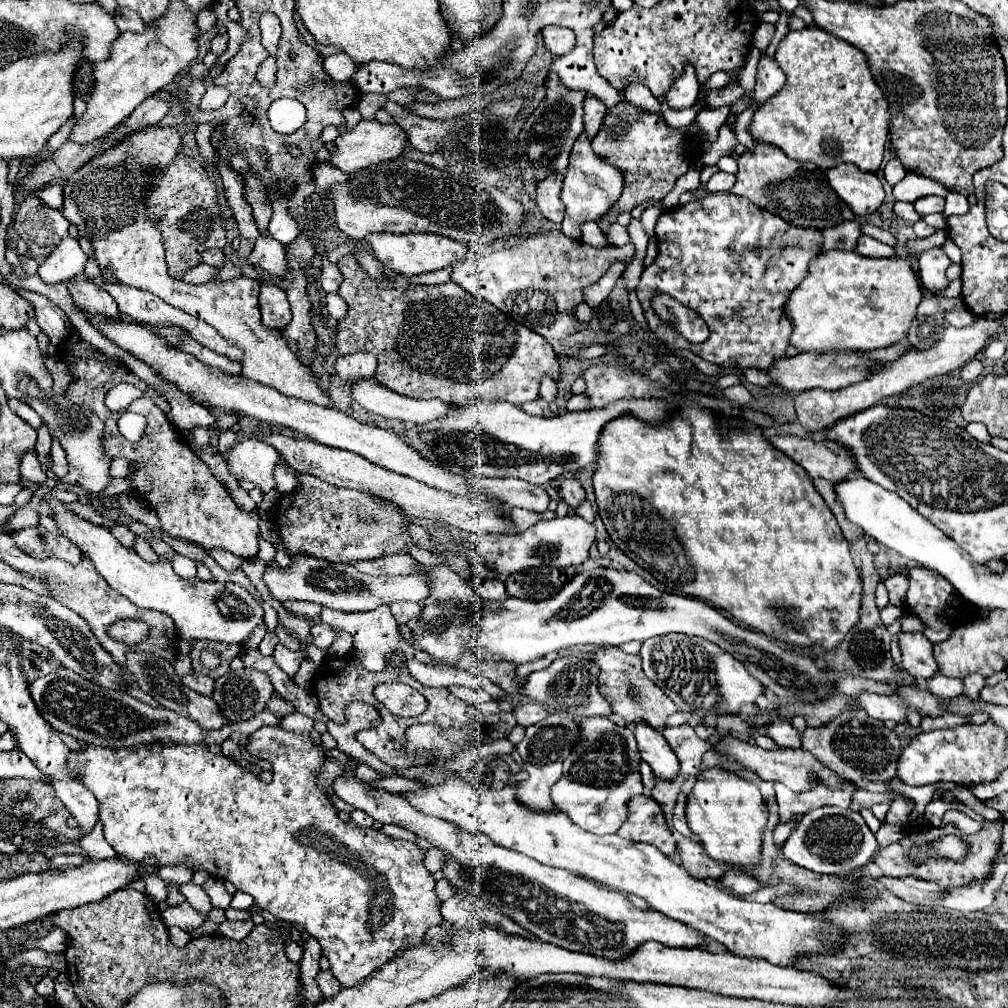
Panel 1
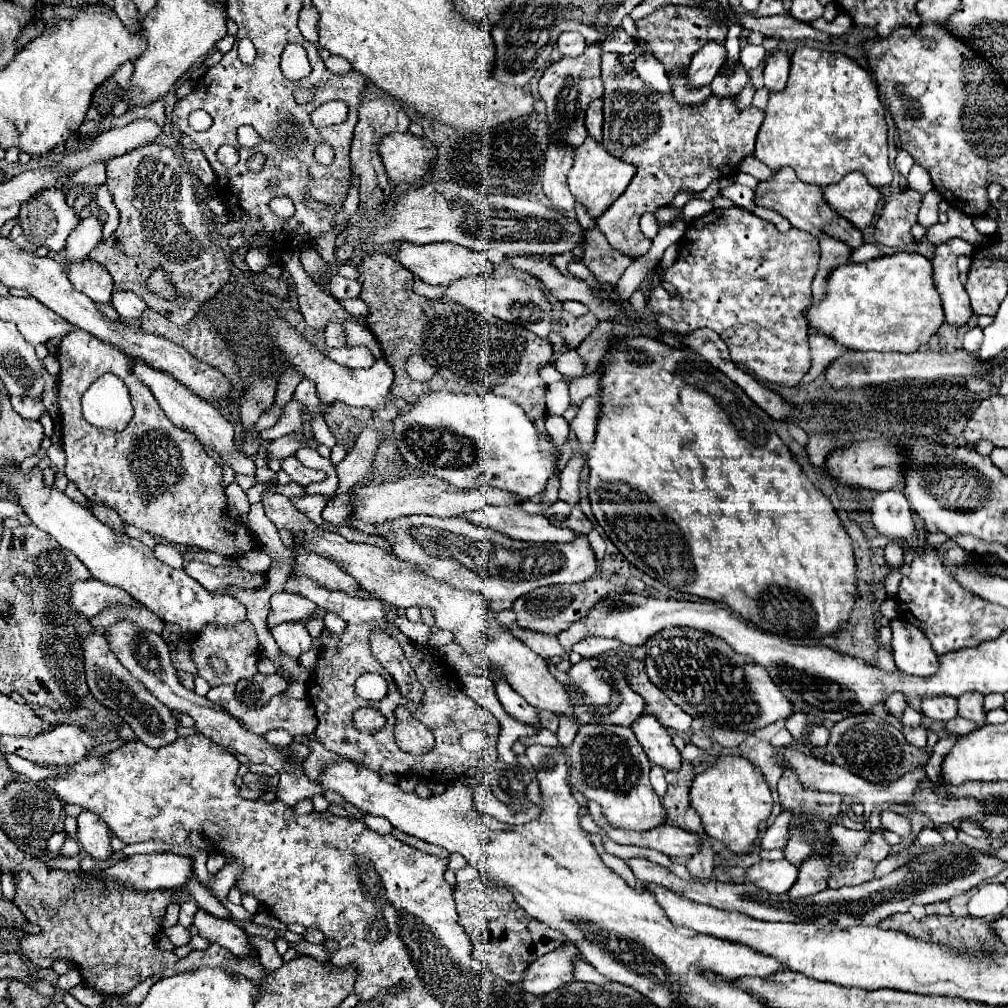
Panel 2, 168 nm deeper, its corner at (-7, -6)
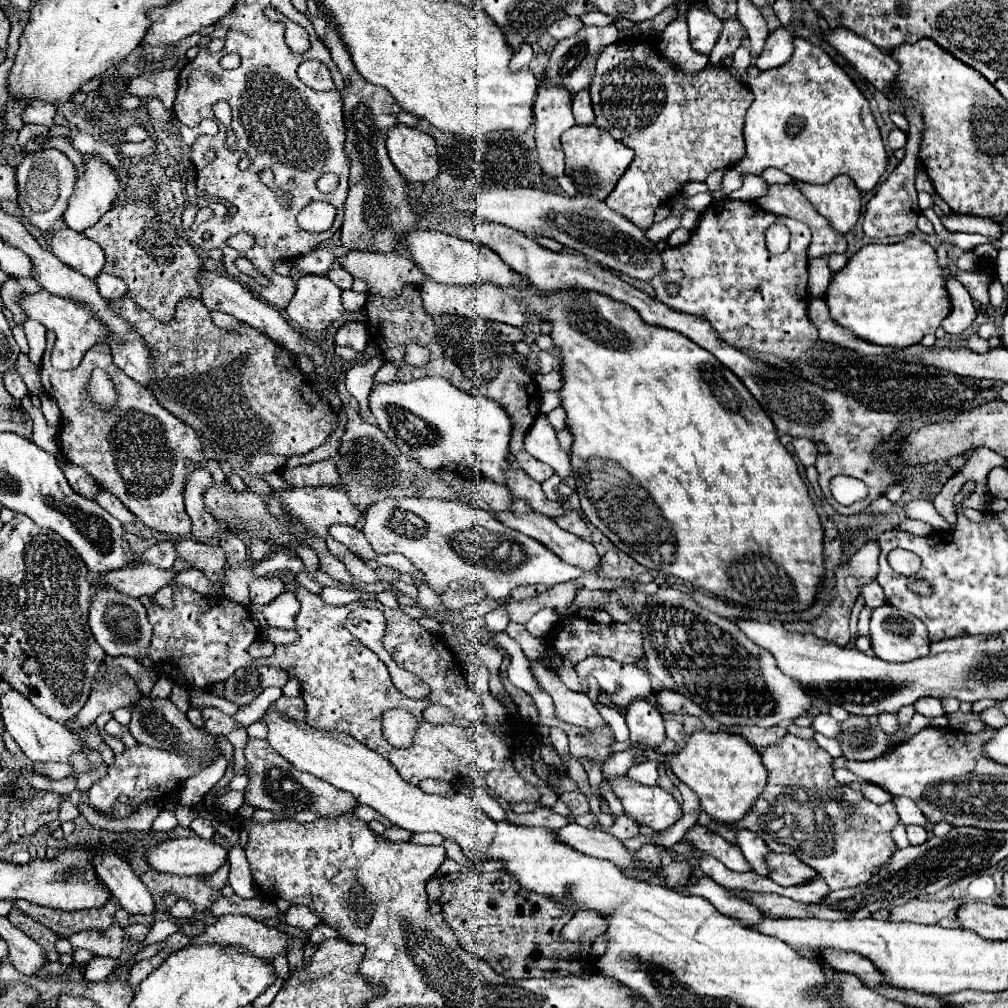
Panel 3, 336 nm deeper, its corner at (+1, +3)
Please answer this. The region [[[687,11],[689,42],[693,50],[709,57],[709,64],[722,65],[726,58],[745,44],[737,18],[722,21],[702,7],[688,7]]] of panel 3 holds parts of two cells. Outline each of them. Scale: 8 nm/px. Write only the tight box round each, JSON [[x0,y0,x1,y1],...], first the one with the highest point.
[[687,7,724,57],[709,18,745,65]]

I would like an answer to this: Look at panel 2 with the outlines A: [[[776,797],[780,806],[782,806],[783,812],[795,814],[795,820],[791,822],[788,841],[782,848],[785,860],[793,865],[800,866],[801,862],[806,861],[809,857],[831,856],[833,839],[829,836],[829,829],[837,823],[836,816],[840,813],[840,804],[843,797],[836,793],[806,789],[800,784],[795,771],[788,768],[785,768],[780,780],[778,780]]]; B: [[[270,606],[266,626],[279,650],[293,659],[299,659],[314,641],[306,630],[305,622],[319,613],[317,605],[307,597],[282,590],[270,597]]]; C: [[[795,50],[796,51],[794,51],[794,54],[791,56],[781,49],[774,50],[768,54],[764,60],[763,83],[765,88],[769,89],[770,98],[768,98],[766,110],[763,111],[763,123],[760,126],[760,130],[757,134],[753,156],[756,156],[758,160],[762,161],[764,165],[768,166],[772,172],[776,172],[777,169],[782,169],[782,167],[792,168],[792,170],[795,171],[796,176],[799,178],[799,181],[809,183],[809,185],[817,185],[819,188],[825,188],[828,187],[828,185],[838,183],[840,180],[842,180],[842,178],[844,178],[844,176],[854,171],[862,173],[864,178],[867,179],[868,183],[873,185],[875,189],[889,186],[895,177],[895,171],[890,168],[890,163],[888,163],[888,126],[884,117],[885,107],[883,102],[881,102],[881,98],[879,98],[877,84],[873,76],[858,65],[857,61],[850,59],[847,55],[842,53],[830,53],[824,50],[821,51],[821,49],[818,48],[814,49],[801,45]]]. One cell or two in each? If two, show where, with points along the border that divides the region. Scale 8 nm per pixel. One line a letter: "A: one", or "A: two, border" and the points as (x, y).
A: one
B: two, border (304, 622), (302, 620), (284, 621), (269, 628)
C: two, border (791, 56), (786, 84), (781, 90), (770, 92)

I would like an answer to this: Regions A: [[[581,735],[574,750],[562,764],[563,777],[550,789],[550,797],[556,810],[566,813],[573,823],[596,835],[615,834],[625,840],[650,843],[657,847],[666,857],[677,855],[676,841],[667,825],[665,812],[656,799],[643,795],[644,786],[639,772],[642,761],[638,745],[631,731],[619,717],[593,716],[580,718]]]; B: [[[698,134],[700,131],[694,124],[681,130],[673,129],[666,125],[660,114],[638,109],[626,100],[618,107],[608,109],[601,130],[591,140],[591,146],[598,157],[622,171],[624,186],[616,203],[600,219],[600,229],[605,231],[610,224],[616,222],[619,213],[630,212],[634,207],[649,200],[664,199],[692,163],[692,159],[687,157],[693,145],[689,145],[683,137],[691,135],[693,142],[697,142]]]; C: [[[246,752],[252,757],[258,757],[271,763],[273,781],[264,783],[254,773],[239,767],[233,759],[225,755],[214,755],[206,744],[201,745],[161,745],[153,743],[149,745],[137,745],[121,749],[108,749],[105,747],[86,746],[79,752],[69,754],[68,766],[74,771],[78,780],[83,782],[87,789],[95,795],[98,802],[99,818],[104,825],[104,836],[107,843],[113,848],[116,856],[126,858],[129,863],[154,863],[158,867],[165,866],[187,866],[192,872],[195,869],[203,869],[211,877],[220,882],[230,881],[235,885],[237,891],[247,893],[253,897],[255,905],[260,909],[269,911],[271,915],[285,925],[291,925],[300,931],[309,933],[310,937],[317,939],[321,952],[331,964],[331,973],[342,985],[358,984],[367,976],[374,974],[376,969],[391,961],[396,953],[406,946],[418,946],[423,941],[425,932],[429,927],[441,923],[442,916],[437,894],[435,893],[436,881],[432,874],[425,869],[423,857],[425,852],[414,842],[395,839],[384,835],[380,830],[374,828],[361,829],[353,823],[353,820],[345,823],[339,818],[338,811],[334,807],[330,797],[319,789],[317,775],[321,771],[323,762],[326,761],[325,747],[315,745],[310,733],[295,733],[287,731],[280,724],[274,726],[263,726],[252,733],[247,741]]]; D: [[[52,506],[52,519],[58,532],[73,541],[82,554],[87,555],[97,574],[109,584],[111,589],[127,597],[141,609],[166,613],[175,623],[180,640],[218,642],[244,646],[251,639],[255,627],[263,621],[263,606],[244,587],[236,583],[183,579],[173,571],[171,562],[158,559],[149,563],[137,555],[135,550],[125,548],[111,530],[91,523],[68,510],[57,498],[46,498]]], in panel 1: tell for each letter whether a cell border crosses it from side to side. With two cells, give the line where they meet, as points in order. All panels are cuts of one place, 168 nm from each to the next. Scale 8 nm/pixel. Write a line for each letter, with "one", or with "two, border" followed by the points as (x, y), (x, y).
A: two, border (641, 794), (636, 794), (627, 803), (627, 816), (617, 832)
B: one
C: one
D: one

